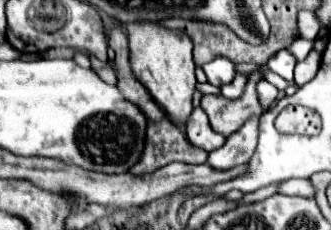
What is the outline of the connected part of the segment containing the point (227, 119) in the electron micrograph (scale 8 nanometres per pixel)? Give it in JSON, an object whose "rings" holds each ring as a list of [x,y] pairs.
{"rings":[[[251,74],[247,80],[247,86],[243,90],[241,98],[229,100],[221,94],[209,94],[201,98],[201,108],[209,116],[211,128],[223,136],[229,136],[237,132],[249,118],[261,116],[263,106],[257,96],[257,82],[261,80],[261,74]]]}

